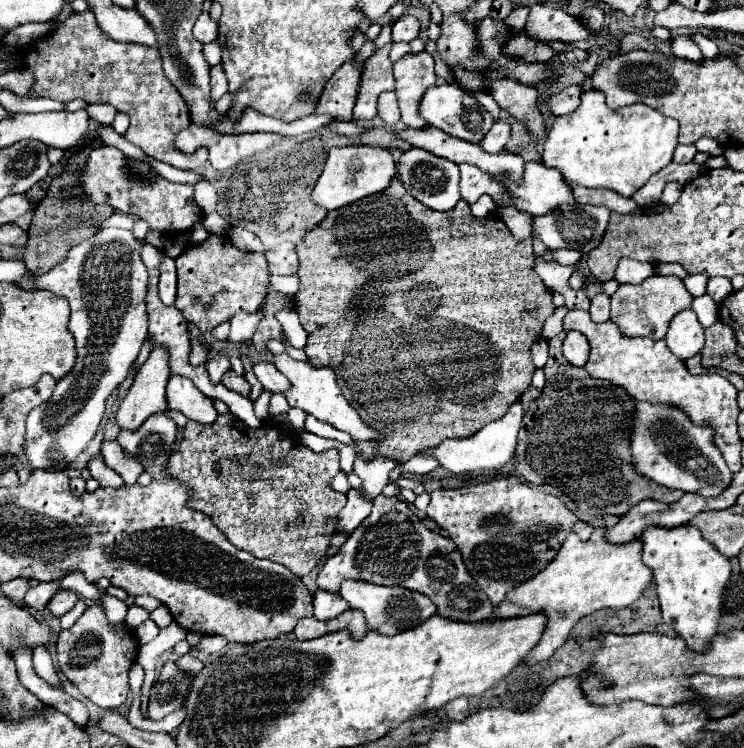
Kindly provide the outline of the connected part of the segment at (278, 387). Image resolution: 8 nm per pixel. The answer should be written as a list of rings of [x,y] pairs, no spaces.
[[[255,362],[253,364],[253,374],[263,384],[265,390],[273,390],[273,392],[285,394],[285,388],[289,386],[289,380],[285,380],[285,376],[269,362]]]

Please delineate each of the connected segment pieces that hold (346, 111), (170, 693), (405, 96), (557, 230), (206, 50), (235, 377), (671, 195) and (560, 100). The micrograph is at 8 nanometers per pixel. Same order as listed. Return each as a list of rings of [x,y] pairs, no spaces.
[[[355,56],[349,58],[327,82],[325,92],[321,94],[321,100],[317,102],[317,114],[333,114],[341,120],[351,120],[353,118],[353,106],[357,100],[357,90],[361,84],[361,74],[363,74],[363,62],[357,62]]]
[[[165,662],[159,680],[151,688],[149,696],[149,718],[157,720],[165,714],[177,710],[185,702],[185,690],[187,690],[187,678],[183,672],[171,666],[171,662]]]
[[[427,52],[409,54],[395,62],[395,80],[397,80],[397,100],[401,108],[401,120],[407,128],[427,128],[429,122],[419,116],[419,102],[427,88],[435,86],[433,58]]]
[[[575,202],[573,206],[559,206],[545,216],[533,218],[533,238],[541,240],[547,248],[573,248],[581,254],[587,254],[599,246],[607,222],[609,222],[609,208]]]
[[[213,42],[213,44],[205,44],[205,46],[203,46],[203,54],[205,54],[205,58],[207,58],[207,62],[209,62],[211,66],[221,64],[222,50],[219,48],[217,42]]]
[[[229,370],[229,372],[225,372],[223,374],[223,380],[221,380],[229,390],[233,390],[233,392],[239,392],[241,396],[249,396],[249,392],[251,392],[251,384],[243,378],[243,376],[239,376],[237,372],[233,372],[233,370]]]
[[[669,182],[665,188],[663,188],[663,194],[661,194],[661,202],[663,204],[675,204],[679,200],[679,194],[681,194],[681,186],[677,182]]]
[[[569,86],[569,88],[563,88],[551,96],[545,98],[545,104],[547,104],[547,110],[555,116],[561,116],[561,114],[569,114],[573,112],[573,108],[577,108],[579,104],[579,94],[581,94],[581,86]]]

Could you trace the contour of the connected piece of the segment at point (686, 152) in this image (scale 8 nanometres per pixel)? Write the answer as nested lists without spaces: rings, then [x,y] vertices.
[[[677,146],[673,160],[675,162],[691,162],[695,158],[695,154],[697,154],[695,146]]]

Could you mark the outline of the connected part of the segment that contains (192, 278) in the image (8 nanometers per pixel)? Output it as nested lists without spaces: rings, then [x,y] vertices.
[[[211,234],[201,246],[187,246],[175,264],[179,278],[175,308],[201,332],[211,332],[211,328],[231,320],[241,310],[257,312],[263,306],[271,278],[265,256],[237,250],[227,236]]]

